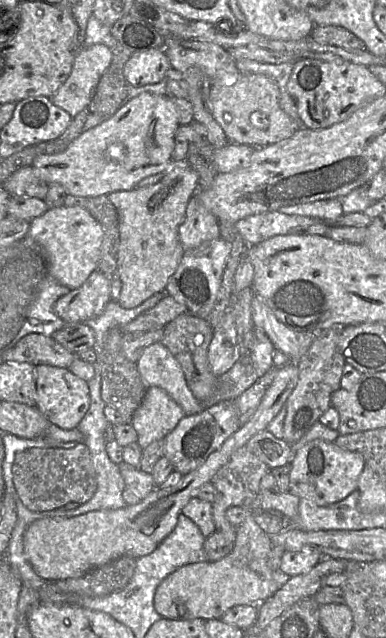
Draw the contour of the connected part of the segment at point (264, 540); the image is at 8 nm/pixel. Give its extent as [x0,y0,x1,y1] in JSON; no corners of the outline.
[154,472,290,621]

